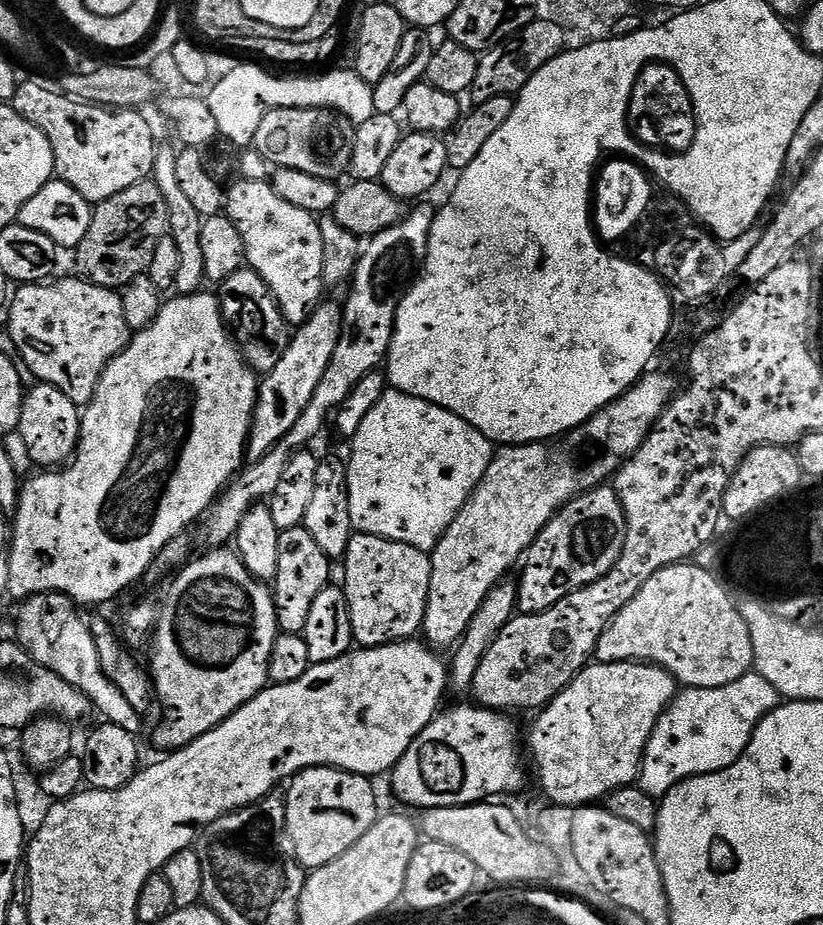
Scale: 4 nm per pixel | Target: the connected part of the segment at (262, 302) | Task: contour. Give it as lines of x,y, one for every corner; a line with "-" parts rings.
245,266
230,274
230,278
226,278
219,288
218,299
224,322
228,325
245,364
257,374
272,372
286,350
290,328
285,324
284,316
266,282
253,268

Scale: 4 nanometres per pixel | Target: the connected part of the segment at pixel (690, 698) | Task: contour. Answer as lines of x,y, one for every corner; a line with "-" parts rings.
755,670
747,672
738,682
730,682
730,686
717,688
684,688
677,691
667,710
658,718
650,738
646,742
644,760
640,764
638,786
653,798
662,798
674,786
695,776
705,776
726,770
742,758
754,730
781,703
781,696
766,678
759,676

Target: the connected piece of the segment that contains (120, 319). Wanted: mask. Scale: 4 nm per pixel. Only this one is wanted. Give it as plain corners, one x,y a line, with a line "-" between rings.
85,278
60,279
17,287
7,313
8,328
12,331
12,340
16,343
17,350
20,351
19,359
22,364
24,359
23,367
28,367
36,375
37,381
53,384
75,404
87,406
96,392
104,367
128,345
130,339
126,314
122,314
122,295
119,291
94,285

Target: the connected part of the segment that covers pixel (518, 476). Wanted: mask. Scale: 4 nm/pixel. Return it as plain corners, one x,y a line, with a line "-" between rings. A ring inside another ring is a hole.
649,370
644,373
643,376
637,380
634,387
629,388
620,397
614,401
613,404
608,404
598,414
594,414
590,417
583,426
577,428
574,433
574,439
577,440
577,444
572,448
572,456
564,448
552,448
556,446
549,446
547,443
541,442
539,444
514,444
511,446
504,446
499,449
493,455
490,466
486,470
486,474
482,478
480,483
474,491
472,496
466,502
466,506
462,506
462,510
454,518
454,522
446,530
446,534
442,539
437,542
436,547
432,549
430,555
432,557
432,573
430,574
430,594
428,595
428,605
426,606
426,614
424,615
424,623
422,625
422,636
425,641
433,649
445,650
444,648
451,649
453,645
459,642
464,636
464,631
468,629
468,624
474,618
474,614
478,614
478,610
482,606
482,602
486,598
486,594
490,594
490,590
496,584
499,584
501,580
505,579
509,575
508,571
512,567
517,567
518,561
527,553
527,550
533,542
538,538
538,534
546,527
549,522
555,518
556,513
564,507
565,504
576,496
582,495
583,492
588,492
591,488
598,488
607,485
609,481
615,477
616,473
620,470
620,465
624,461
630,459
633,454
640,448
641,442
651,432
654,427
660,421
660,415
664,413
664,409
672,403
674,397
678,392
678,384
676,388
676,380
668,372
655,372
655,370

